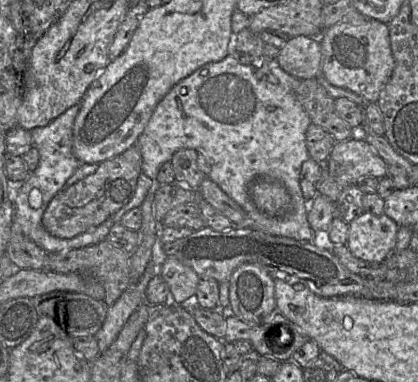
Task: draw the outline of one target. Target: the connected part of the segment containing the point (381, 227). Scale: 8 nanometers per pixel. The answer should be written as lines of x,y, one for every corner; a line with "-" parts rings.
364,212
349,223
349,235
346,246
358,259
372,264
384,263
395,251
399,225
385,213
377,216

